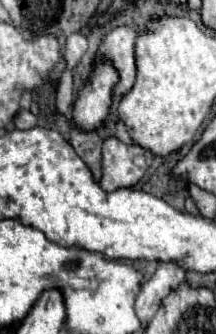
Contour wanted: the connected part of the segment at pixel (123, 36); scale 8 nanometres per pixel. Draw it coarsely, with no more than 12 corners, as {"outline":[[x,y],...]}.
{"outline":[[127,26],[109,30],[99,50],[119,72],[115,94],[127,94],[137,76],[135,40]]}

